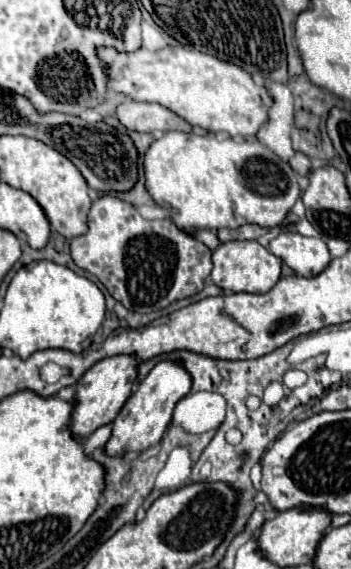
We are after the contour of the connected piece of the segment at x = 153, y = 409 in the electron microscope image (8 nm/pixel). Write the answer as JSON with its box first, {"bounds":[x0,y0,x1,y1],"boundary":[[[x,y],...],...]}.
{"bounds":[105,360,191,456],"boundary":[[[163,360],[155,364],[153,370],[145,376],[145,380],[139,382],[131,398],[125,402],[119,416],[113,420],[113,432],[111,432],[109,442],[105,444],[105,452],[109,456],[115,456],[115,454],[123,454],[123,450],[137,452],[137,450],[147,450],[159,444],[171,424],[175,404],[185,394],[189,394],[189,390],[191,390],[191,374],[187,374],[187,370],[179,366],[179,362]]]}

